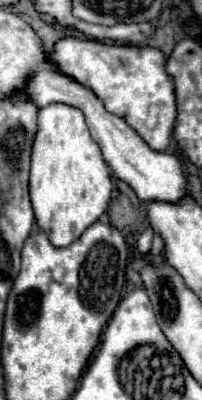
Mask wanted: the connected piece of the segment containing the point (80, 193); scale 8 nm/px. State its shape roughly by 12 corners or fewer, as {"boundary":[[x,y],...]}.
{"boundary":[[80,109],[38,113],[30,201],[66,247],[106,213],[110,167]]}

